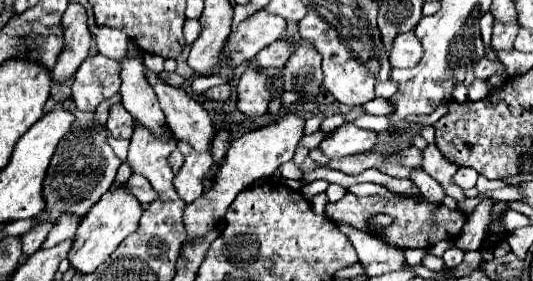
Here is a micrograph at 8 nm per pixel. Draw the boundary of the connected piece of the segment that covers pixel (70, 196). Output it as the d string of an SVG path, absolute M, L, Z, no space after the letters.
M68 98L64 102L64 108L74 112L76 120L72 124L72 130L60 140L60 144L50 160L50 166L46 170L46 176L44 176L42 196L44 196L46 206L42 212L46 212L48 218L44 222L38 222L34 228L30 228L26 234L20 236L24 262L40 248L40 244L46 240L48 232L58 222L60 216L64 216L64 214L72 214L76 218L86 216L88 210L100 200L100 196L110 188L110 184L116 178L116 170L122 164L118 160L118 156L114 154L114 150L110 148L110 144L106 142L106 128L92 126L92 120L94 120L92 112L80 112L72 98Z

